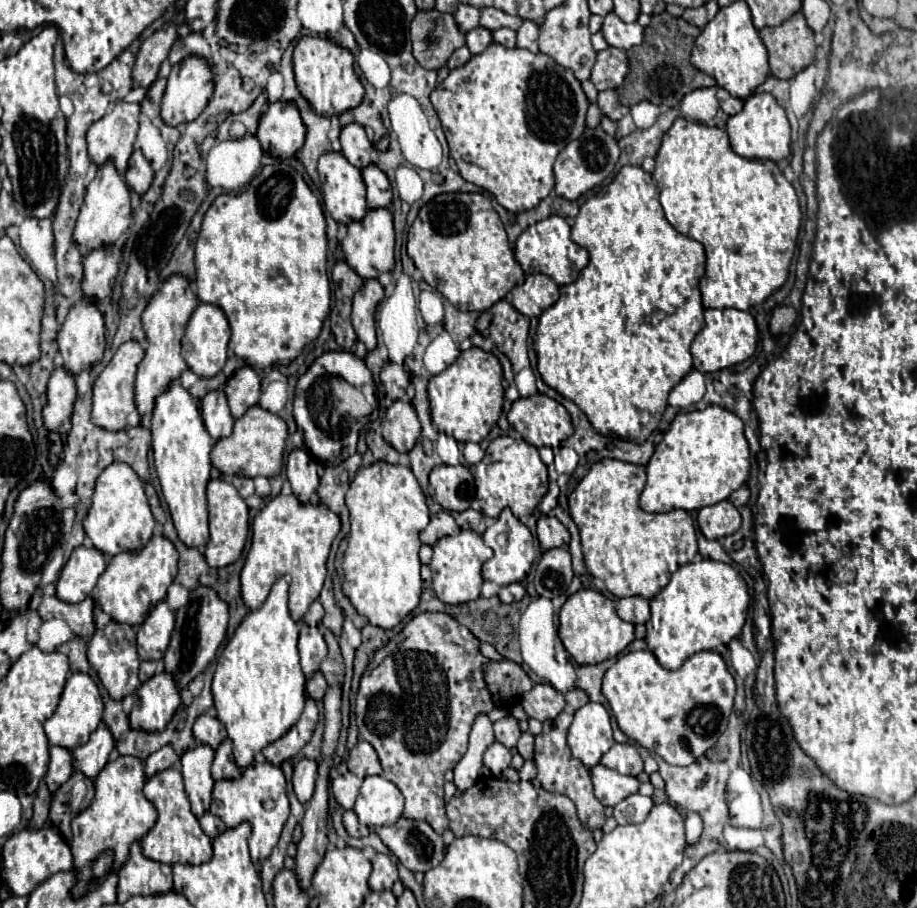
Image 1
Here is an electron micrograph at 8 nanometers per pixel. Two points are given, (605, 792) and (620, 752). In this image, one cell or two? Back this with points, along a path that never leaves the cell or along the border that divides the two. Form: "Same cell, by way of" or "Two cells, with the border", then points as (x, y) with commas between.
Two cells, with the border (600, 764), (605, 765), (605, 767), (608, 767), (609, 769), (613, 769), (613, 771), (616, 771), (621, 775), (628, 775), (637, 778)

